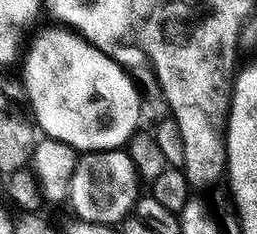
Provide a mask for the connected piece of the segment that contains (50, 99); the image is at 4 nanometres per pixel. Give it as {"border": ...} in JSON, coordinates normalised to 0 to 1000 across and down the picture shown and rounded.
{"border":[[[261,120],[183,128],[109,192],[93,226],[97,402],[128,449],[140,534],[163,577],[230,598],[304,650],[447,641],[482,628],[549,521],[553,389],[498,303],[463,278],[424,222],[362,197],[307,145]]]}

